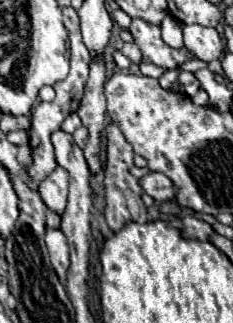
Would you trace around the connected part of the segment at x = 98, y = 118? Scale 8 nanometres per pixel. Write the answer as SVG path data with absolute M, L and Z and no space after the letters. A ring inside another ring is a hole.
M97 54L91 58L89 64L89 80L85 84L85 96L81 100L81 106L77 110L79 118L83 120L83 126L89 128L89 142L85 146L85 160L89 164L91 172L99 172L99 132L105 128L105 60L103 54Z

